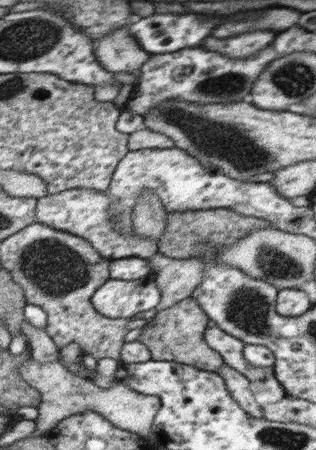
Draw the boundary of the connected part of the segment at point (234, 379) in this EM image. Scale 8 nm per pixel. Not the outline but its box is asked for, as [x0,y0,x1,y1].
[217,364,263,418]

